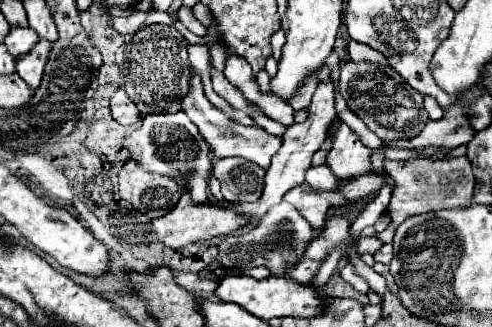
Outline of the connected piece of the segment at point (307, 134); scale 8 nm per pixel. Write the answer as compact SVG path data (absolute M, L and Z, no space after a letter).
M330 78L326 82L322 82L316 92L314 92L314 98L310 102L310 110L308 110L308 120L306 122L300 122L300 124L292 124L286 128L284 136L282 136L282 150L278 150L278 154L274 154L272 158L272 164L270 168L266 170L266 186L264 186L264 192L262 196L256 200L256 202L238 202L238 204L230 204L222 198L222 192L220 192L220 182L216 180L214 176L210 178L210 196L216 198L218 204L226 204L226 208L230 210L236 210L238 214L246 216L246 218L252 218L252 220L260 220L266 216L266 212L274 206L274 204L280 204L282 202L282 196L292 190L294 186L300 186L304 182L304 172L310 168L310 160L312 160L312 154L320 148L320 144L324 142L326 138L326 132L332 124L332 120L336 118L336 110L334 110L334 86L330 84Z

